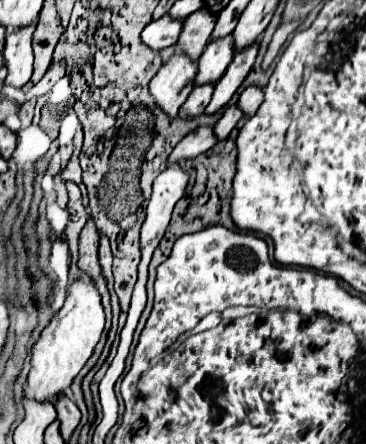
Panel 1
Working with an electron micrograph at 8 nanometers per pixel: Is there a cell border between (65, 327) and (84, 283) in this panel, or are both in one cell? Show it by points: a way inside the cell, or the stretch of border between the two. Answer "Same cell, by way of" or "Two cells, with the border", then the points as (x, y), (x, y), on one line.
Same cell, by way of (75, 314)

